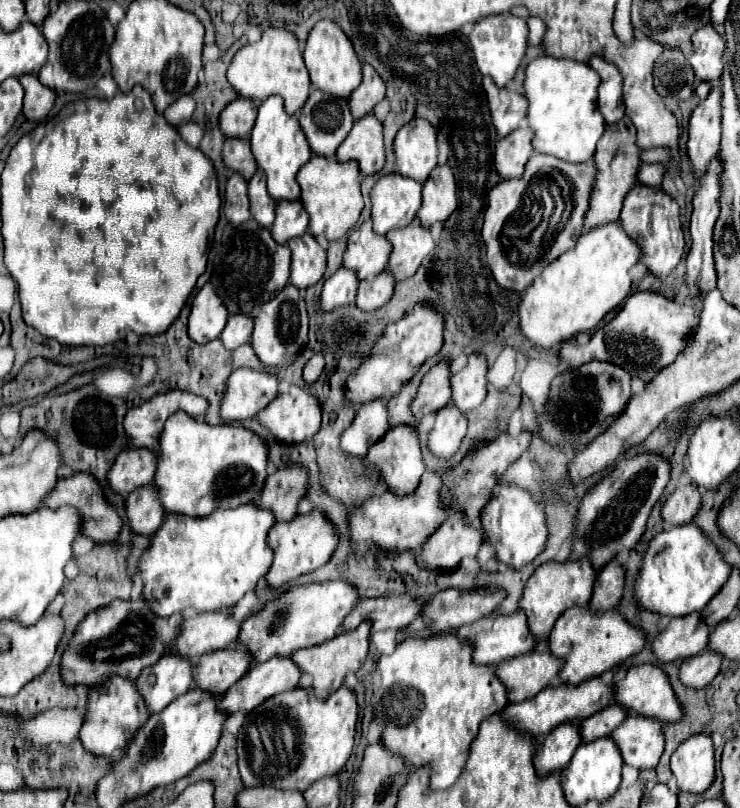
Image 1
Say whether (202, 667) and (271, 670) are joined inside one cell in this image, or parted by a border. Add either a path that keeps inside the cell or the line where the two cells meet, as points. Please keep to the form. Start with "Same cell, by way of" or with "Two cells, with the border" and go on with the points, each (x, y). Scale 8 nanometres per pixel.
Two cells, with the border (219, 698), (240, 677), (243, 677), (249, 671), (249, 668)

